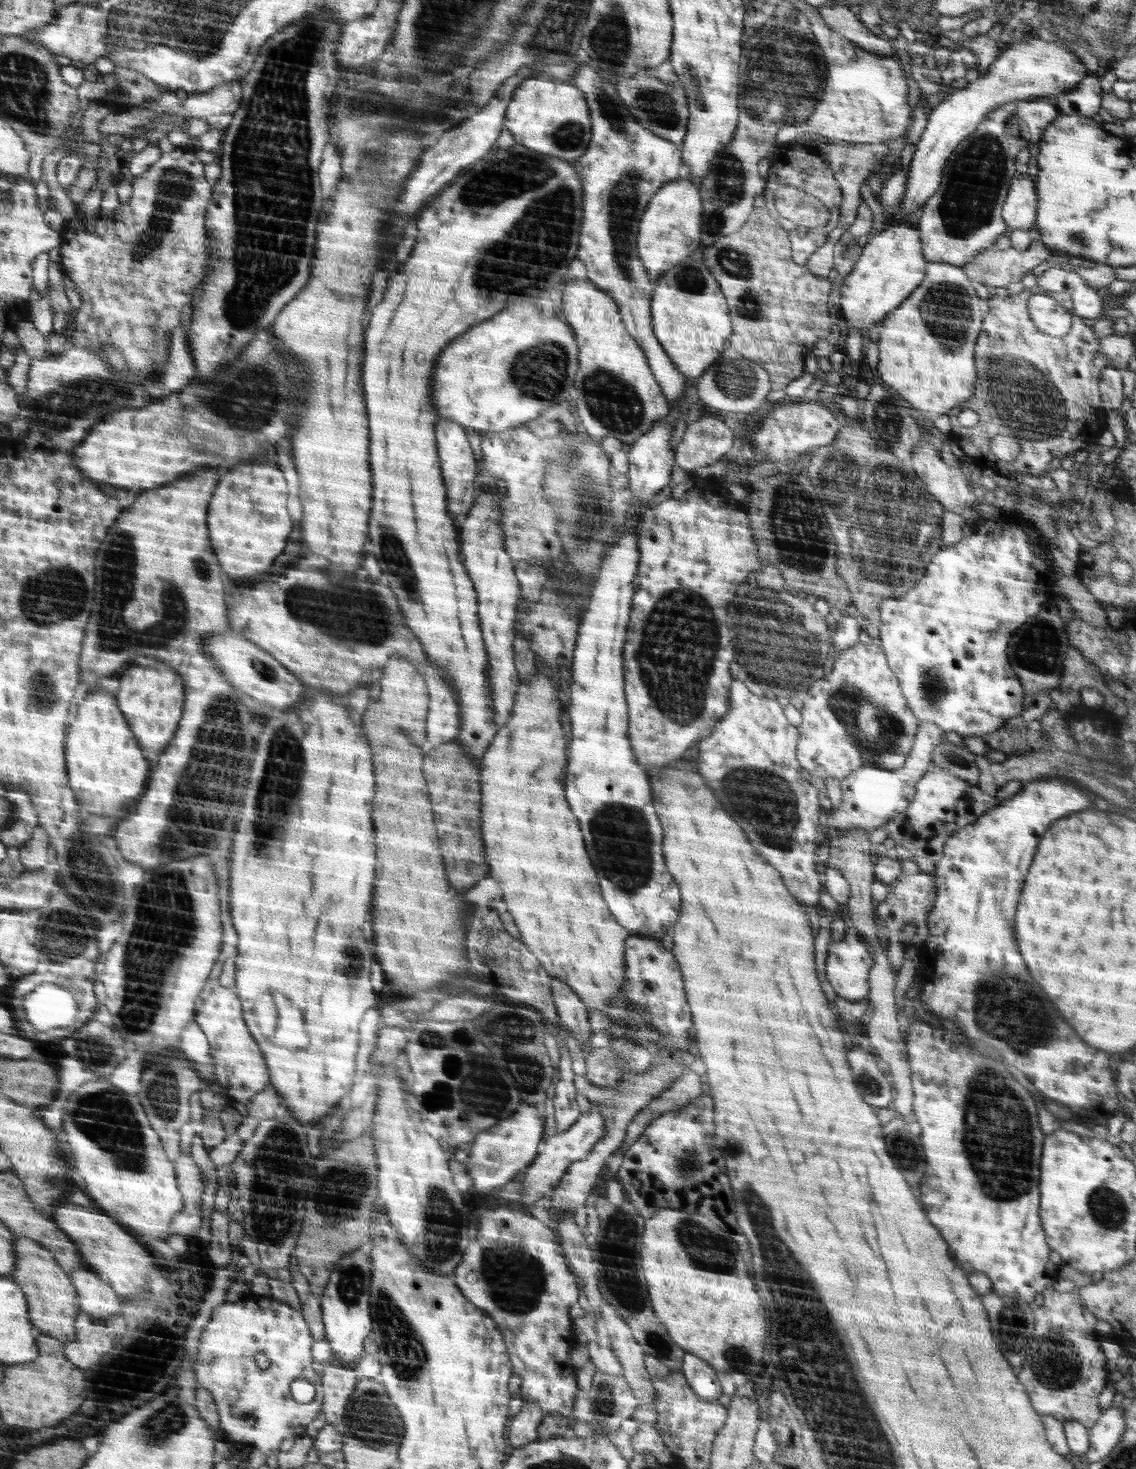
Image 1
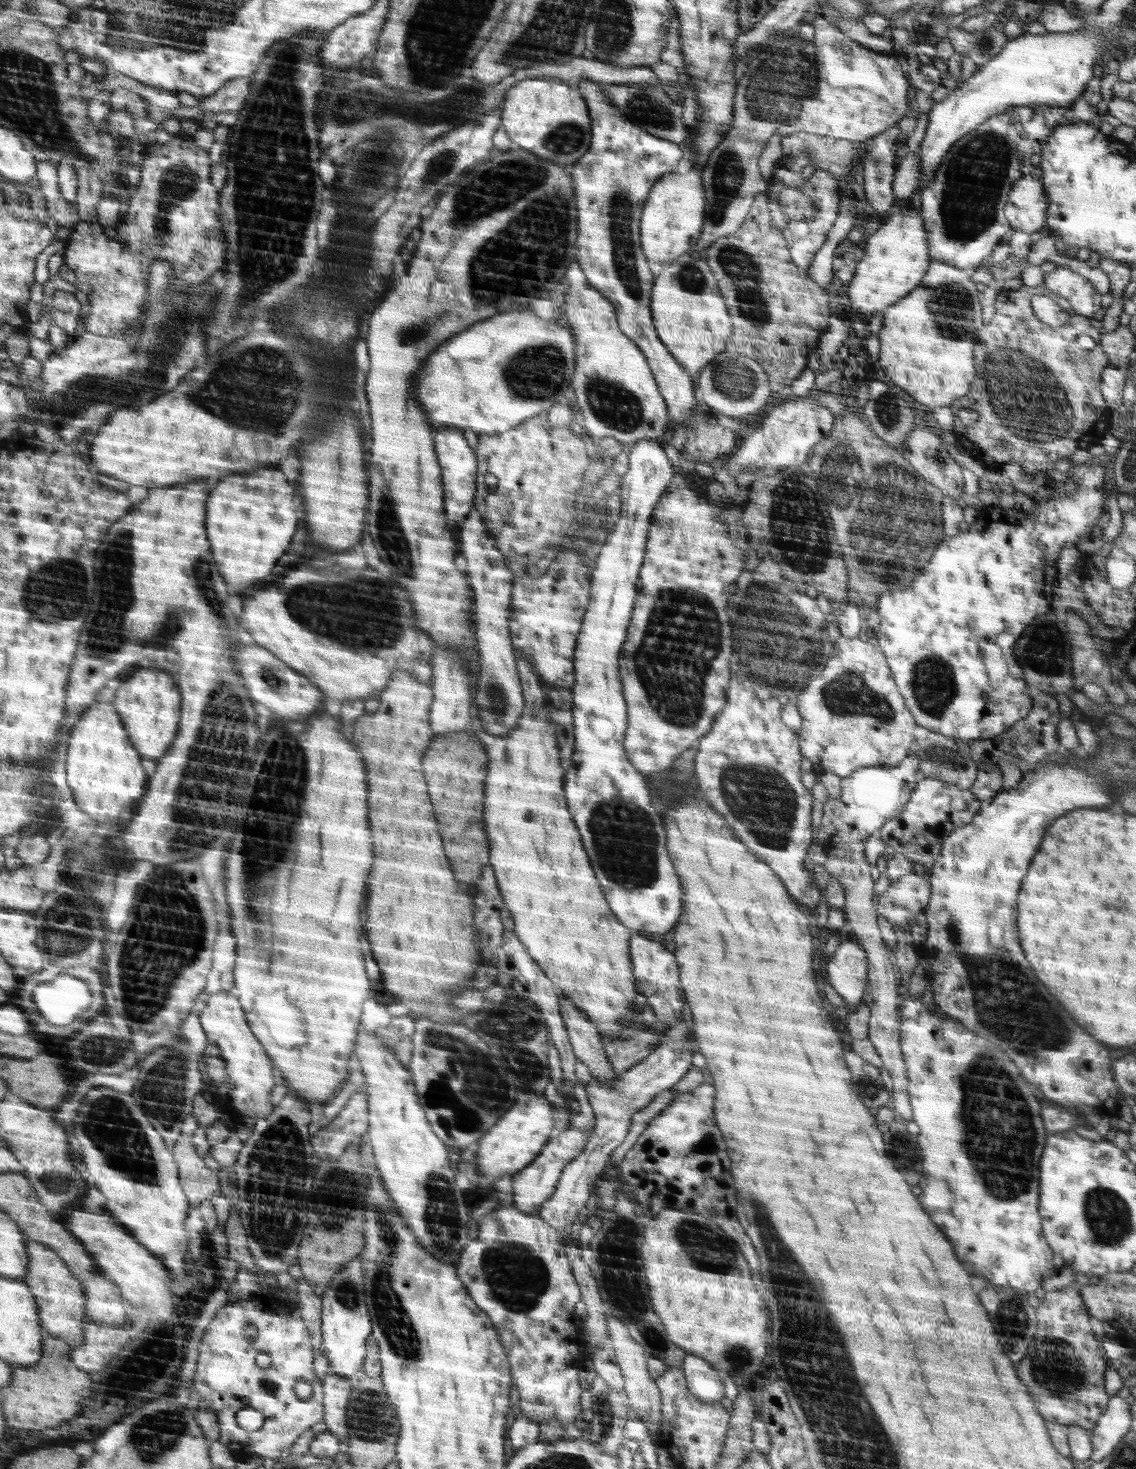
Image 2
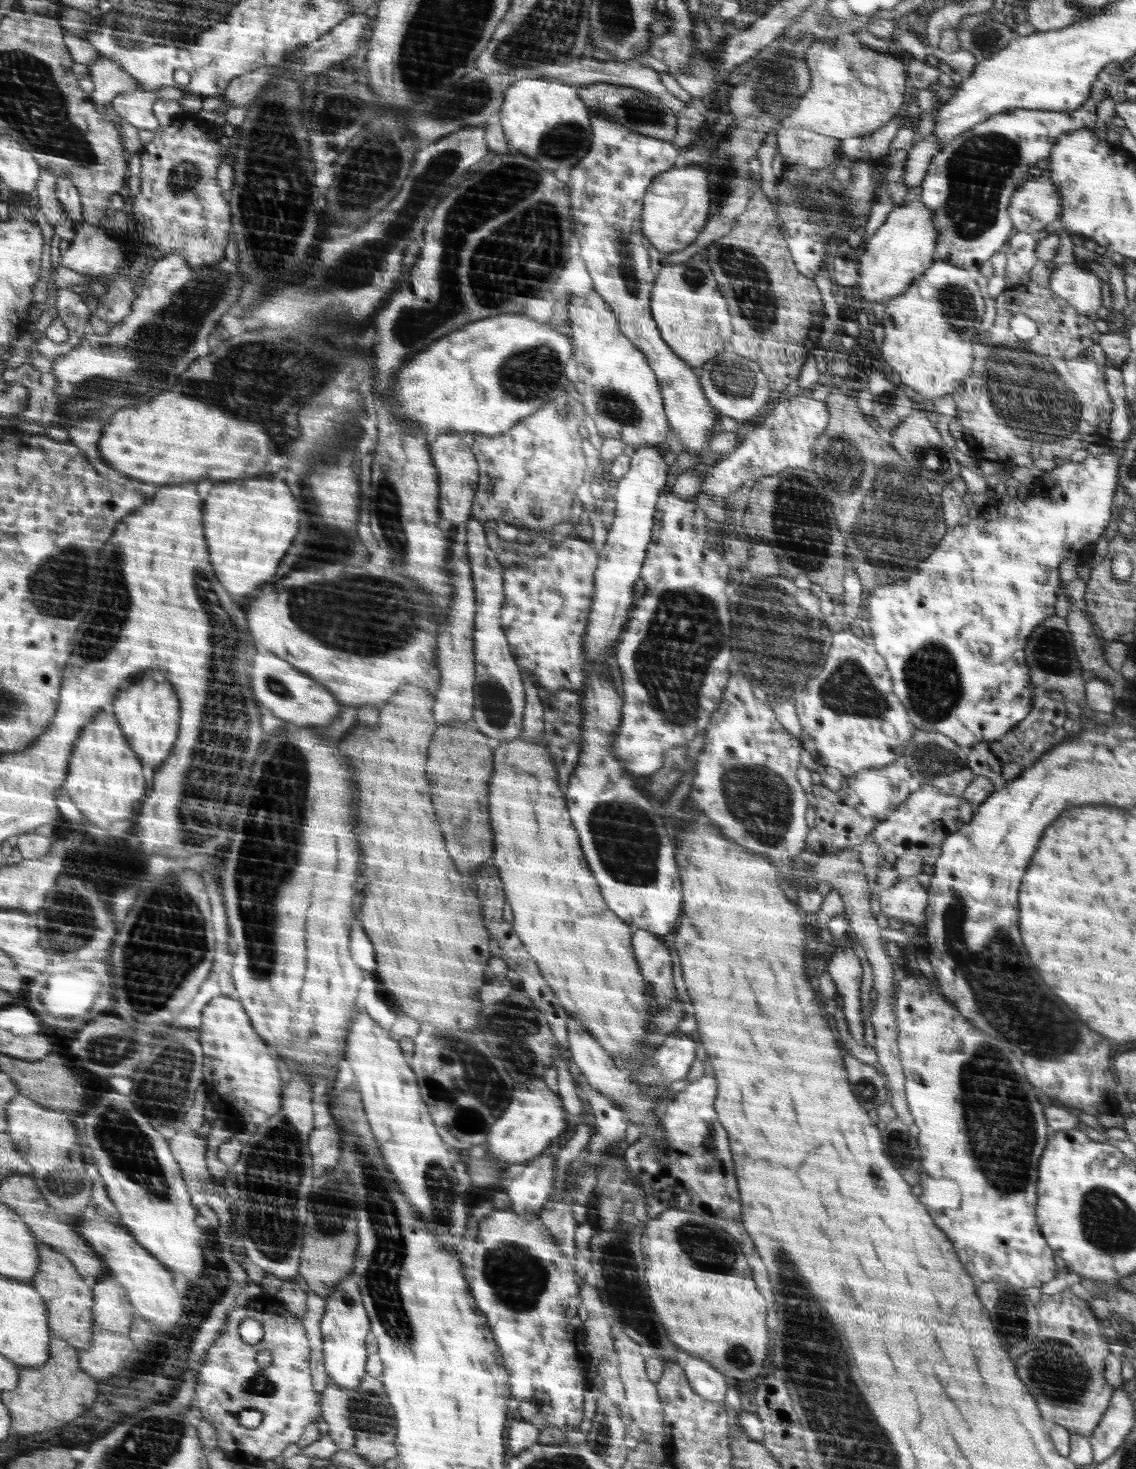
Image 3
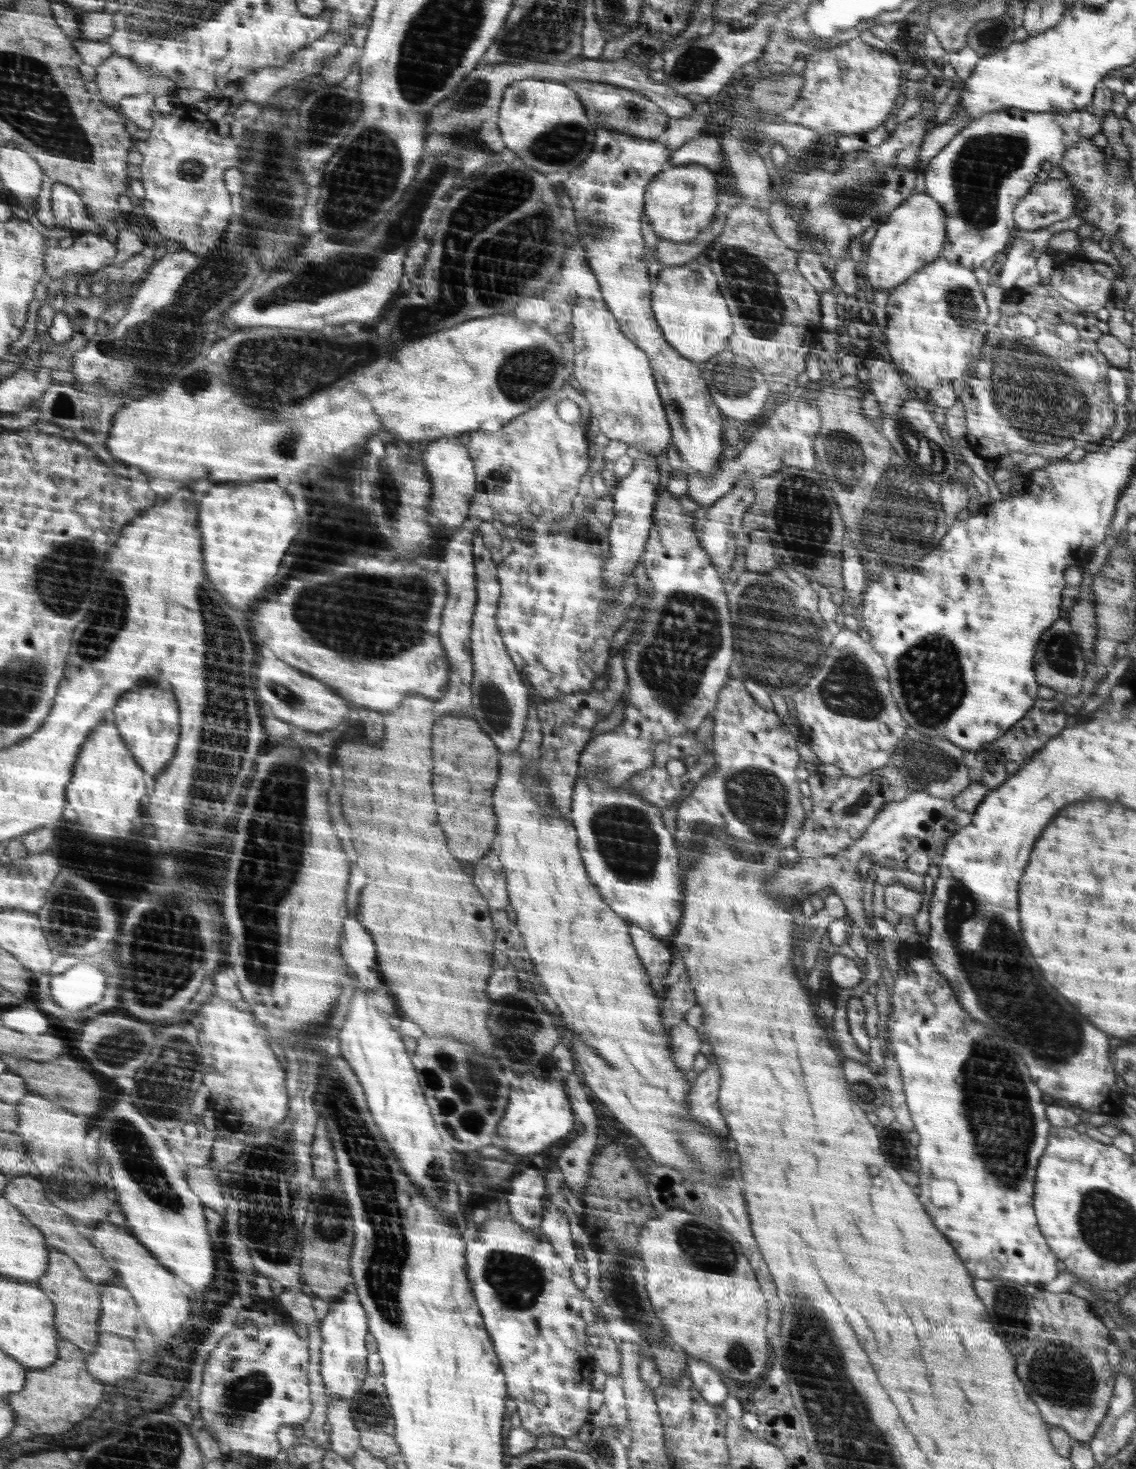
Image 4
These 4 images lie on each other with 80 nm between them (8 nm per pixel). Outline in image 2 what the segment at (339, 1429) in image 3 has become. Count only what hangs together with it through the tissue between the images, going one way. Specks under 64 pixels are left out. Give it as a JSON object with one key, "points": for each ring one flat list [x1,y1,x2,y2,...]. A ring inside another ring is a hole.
{"points":[[329,1373,324,1377,324,1422,327,1430,344,1445,347,1442,347,1404,351,1398,352,1386,344,1377]]}

